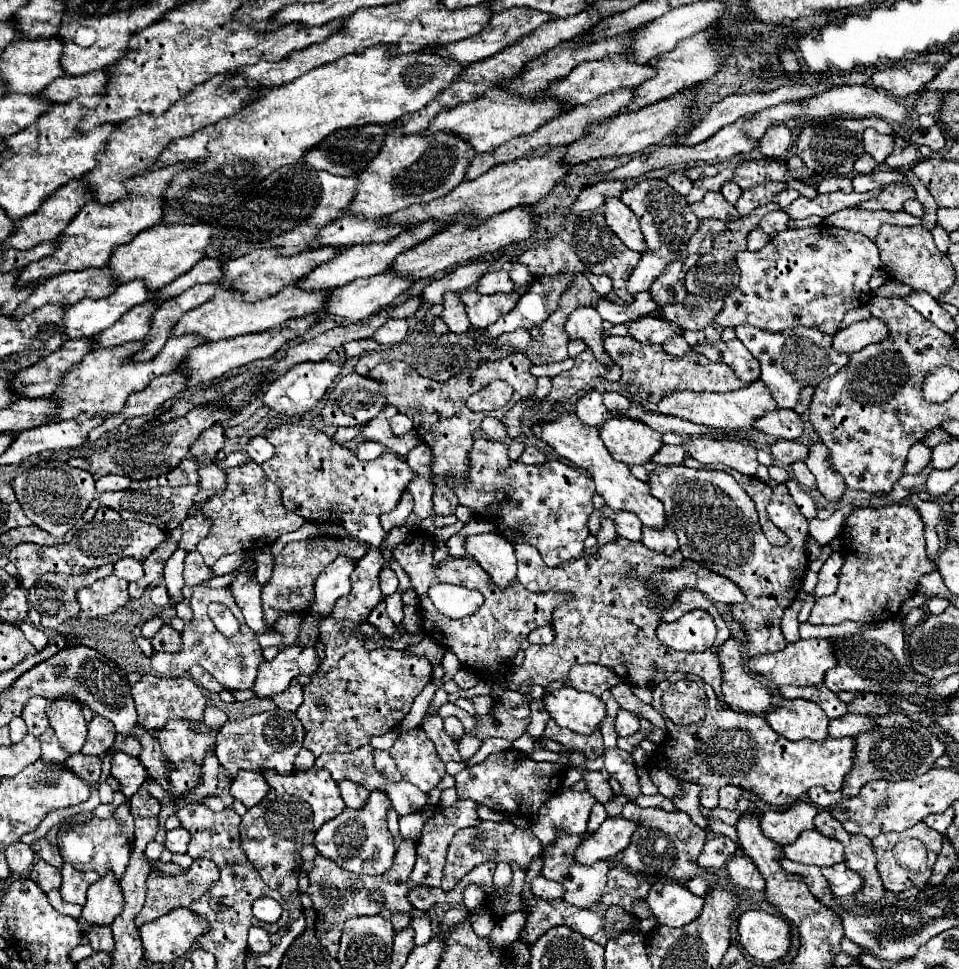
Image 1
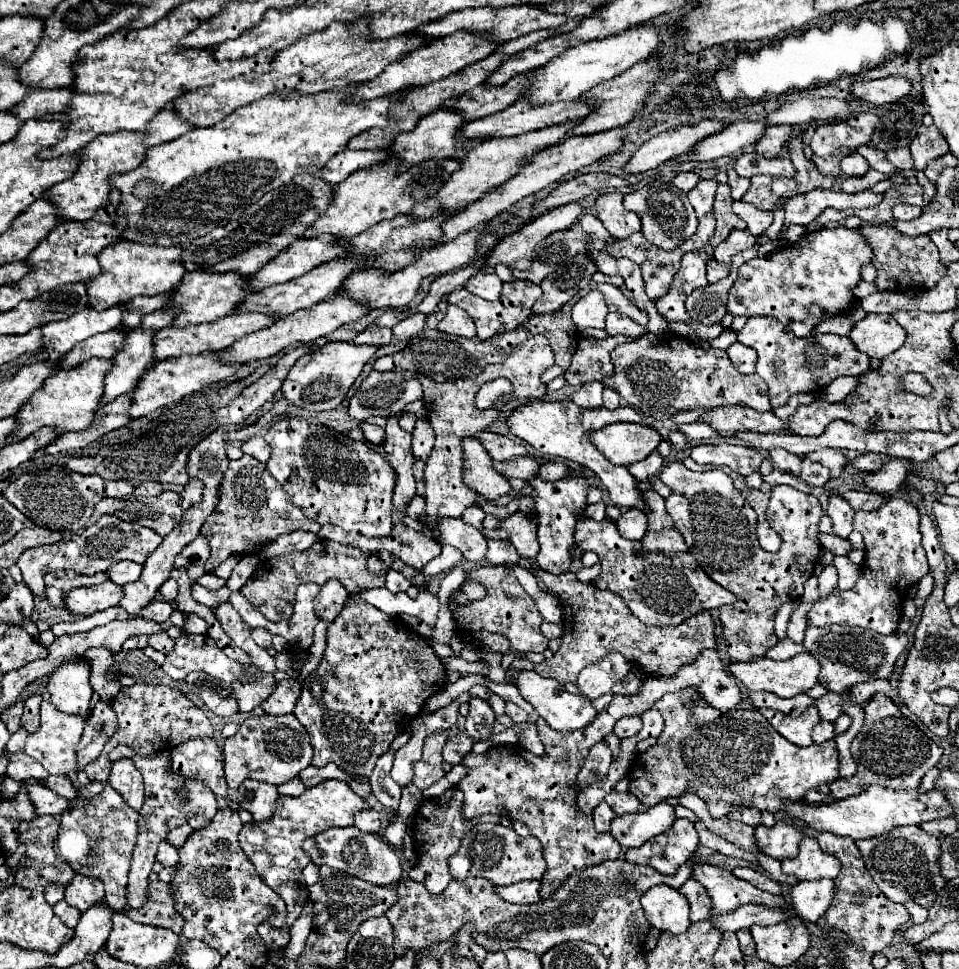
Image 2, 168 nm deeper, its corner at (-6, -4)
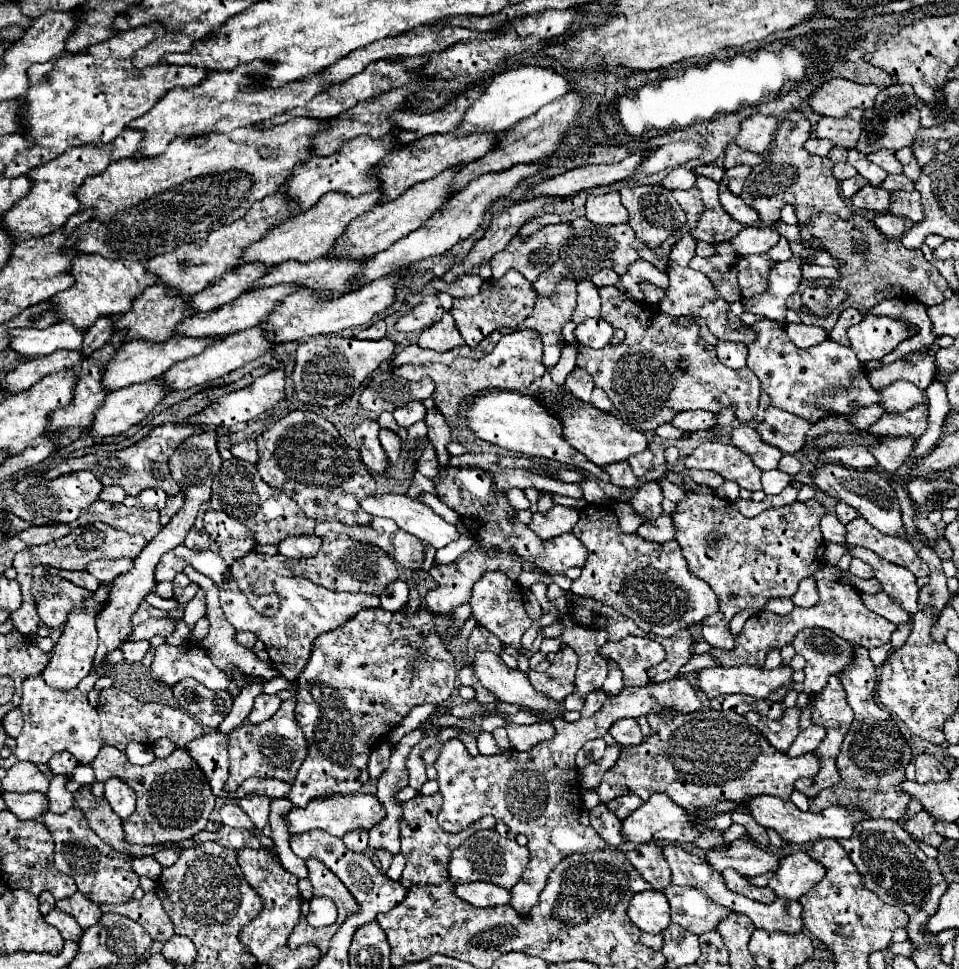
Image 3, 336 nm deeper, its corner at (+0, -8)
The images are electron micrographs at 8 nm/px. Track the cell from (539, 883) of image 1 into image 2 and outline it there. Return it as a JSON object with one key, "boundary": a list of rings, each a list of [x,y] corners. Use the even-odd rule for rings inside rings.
{"boundary":[[[522,881],[516,885],[508,885],[508,887],[496,887],[496,893],[510,903],[538,903],[542,901],[540,897],[540,889],[542,889],[542,881]]]}

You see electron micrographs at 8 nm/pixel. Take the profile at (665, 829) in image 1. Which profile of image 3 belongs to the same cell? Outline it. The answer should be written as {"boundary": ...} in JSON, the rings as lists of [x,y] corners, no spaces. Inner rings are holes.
{"boundary":[[[644,843],[626,853],[628,861],[636,867],[636,871],[652,885],[654,891],[664,891],[670,885],[670,869],[664,861],[662,847],[654,843]]]}

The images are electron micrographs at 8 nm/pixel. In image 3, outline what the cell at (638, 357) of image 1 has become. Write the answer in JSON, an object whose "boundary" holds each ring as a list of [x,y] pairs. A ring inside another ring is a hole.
{"boundary":[[[602,287],[600,297],[600,319],[614,325],[614,329],[622,329],[626,339],[618,347],[580,347],[576,365],[594,377],[596,387],[604,389],[622,421],[628,421],[638,431],[648,431],[668,423],[680,411],[720,411],[732,405],[740,423],[752,423],[760,397],[758,377],[748,367],[734,371],[722,365],[716,349],[700,337],[700,327],[694,319],[690,319],[690,325],[678,325],[674,317],[660,313],[658,307],[648,309],[646,303],[632,301],[618,287]],[[680,357],[688,361],[688,371],[678,369],[676,359]]]}

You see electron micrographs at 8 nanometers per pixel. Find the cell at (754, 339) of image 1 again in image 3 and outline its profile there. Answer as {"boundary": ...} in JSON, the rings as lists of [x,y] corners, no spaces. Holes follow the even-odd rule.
{"boundary":[[[768,319],[758,321],[754,331],[758,339],[748,345],[748,369],[760,379],[762,391],[770,395],[770,403],[796,417],[816,423],[828,415],[854,415],[860,407],[870,405],[880,405],[886,413],[904,413],[916,405],[928,407],[926,393],[910,381],[894,381],[880,391],[872,389],[862,363],[850,347],[826,339],[820,345],[798,349],[786,331]],[[840,405],[844,405],[844,409]]]}

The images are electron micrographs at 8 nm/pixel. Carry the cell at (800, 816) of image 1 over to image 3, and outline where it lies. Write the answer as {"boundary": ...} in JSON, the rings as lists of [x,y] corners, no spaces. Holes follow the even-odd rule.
{"boundary":[[[736,839],[726,847],[708,851],[706,861],[718,873],[724,869],[736,869],[746,879],[772,873],[778,865],[778,857],[768,849],[760,849],[752,839]]]}

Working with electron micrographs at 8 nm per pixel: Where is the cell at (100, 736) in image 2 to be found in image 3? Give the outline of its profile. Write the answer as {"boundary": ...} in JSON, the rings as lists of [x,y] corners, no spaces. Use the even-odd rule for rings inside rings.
{"boundary":[[[66,751],[56,753],[56,757],[52,757],[52,761],[48,761],[48,769],[54,775],[70,775],[76,765],[78,765],[76,759],[70,753],[66,753]]]}

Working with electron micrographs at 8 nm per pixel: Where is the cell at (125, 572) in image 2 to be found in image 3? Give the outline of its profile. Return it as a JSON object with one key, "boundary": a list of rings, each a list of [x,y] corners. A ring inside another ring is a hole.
{"boundary":[[[100,559],[100,561],[92,561],[90,565],[86,565],[86,571],[92,573],[98,581],[102,583],[110,583],[114,581],[118,575],[126,573],[132,569],[132,561],[128,559],[116,559],[116,561],[108,561],[108,559]]]}

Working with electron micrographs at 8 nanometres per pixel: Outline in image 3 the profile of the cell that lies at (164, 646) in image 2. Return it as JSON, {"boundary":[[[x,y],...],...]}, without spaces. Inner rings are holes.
{"boundary":[[[126,641],[120,649],[122,649],[122,655],[126,661],[138,663],[138,661],[142,661],[144,653],[150,649],[150,643],[148,641]]]}

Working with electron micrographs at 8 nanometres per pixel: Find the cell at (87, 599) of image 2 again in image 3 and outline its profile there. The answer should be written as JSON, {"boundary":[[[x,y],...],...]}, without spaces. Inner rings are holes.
{"boundary":[[[44,575],[44,581],[32,581],[32,595],[36,597],[40,621],[48,627],[60,627],[72,609],[82,607],[90,591],[62,577]]]}

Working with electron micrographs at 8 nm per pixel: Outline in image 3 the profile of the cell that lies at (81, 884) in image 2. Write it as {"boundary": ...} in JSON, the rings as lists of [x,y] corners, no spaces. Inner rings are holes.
{"boundary":[[[74,893],[72,897],[68,899],[62,899],[62,901],[56,901],[56,909],[62,911],[62,913],[68,913],[72,915],[82,929],[88,929],[92,925],[96,925],[102,917],[102,911],[100,911],[100,905],[92,903],[90,899],[86,899],[82,893]]]}

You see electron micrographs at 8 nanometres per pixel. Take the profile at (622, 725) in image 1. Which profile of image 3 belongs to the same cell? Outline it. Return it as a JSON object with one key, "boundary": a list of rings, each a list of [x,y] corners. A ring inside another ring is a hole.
{"boundary":[[[620,719],[610,727],[610,735],[618,741],[618,745],[638,745],[644,737],[640,733],[640,725],[634,719]]]}

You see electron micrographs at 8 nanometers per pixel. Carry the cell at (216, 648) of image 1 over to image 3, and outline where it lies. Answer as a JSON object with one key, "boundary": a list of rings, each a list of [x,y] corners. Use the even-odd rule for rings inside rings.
{"boundary":[[[162,643],[154,651],[150,669],[170,687],[188,677],[200,681],[208,689],[228,687],[228,677],[210,661],[206,651],[196,651],[196,647],[172,647]]]}

